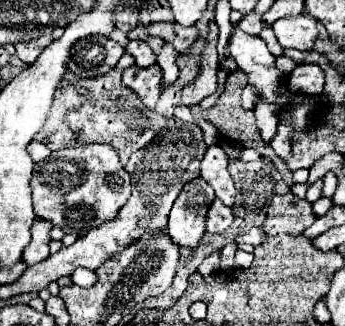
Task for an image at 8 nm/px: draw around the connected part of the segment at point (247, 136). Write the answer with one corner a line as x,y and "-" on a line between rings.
237,70
237,72
231,72
231,74
227,76
225,90
223,90
223,94
217,98
215,106
211,106
211,108
207,108
207,110
203,110
201,106
191,106
193,116
195,116
195,120
207,120
207,122
211,122
211,124
219,130
219,134
221,134
223,138
235,140
235,142
239,142
239,144
243,144
243,146
247,146
247,148
257,148
261,156
268,157
273,164
275,164
281,176
282,174
290,175
290,170
287,168
285,162
282,161
282,159
274,153
271,146
267,145
267,142
261,138
259,128
257,128
257,124
255,124
255,114
253,114
253,110
243,110
243,106
241,106
241,90
243,90
245,84
247,84
247,78
243,76
243,72
239,72
239,70

